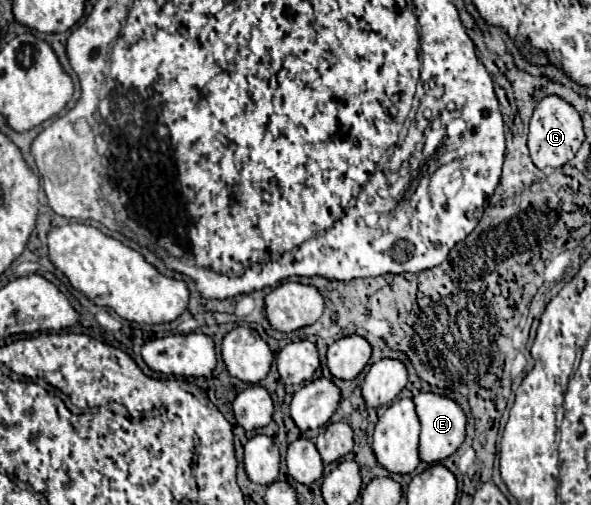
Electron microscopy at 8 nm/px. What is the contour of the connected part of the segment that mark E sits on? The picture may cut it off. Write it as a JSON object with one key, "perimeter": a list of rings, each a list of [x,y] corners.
{"perimeter":[[[420,393],[414,397],[414,405],[416,405],[416,415],[420,419],[422,431],[420,431],[420,461],[432,465],[432,463],[440,463],[446,457],[450,457],[464,441],[466,435],[466,417],[462,413],[462,409],[446,397],[434,395],[434,393]]]}

